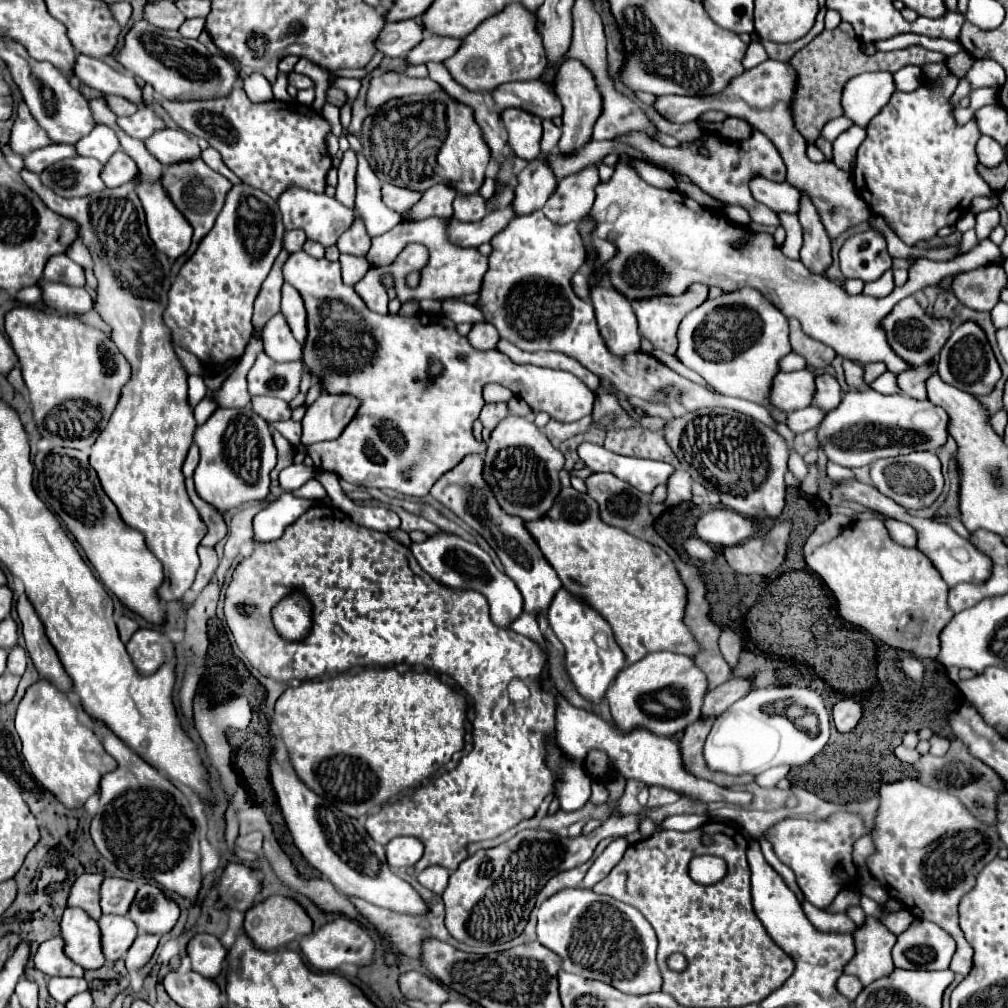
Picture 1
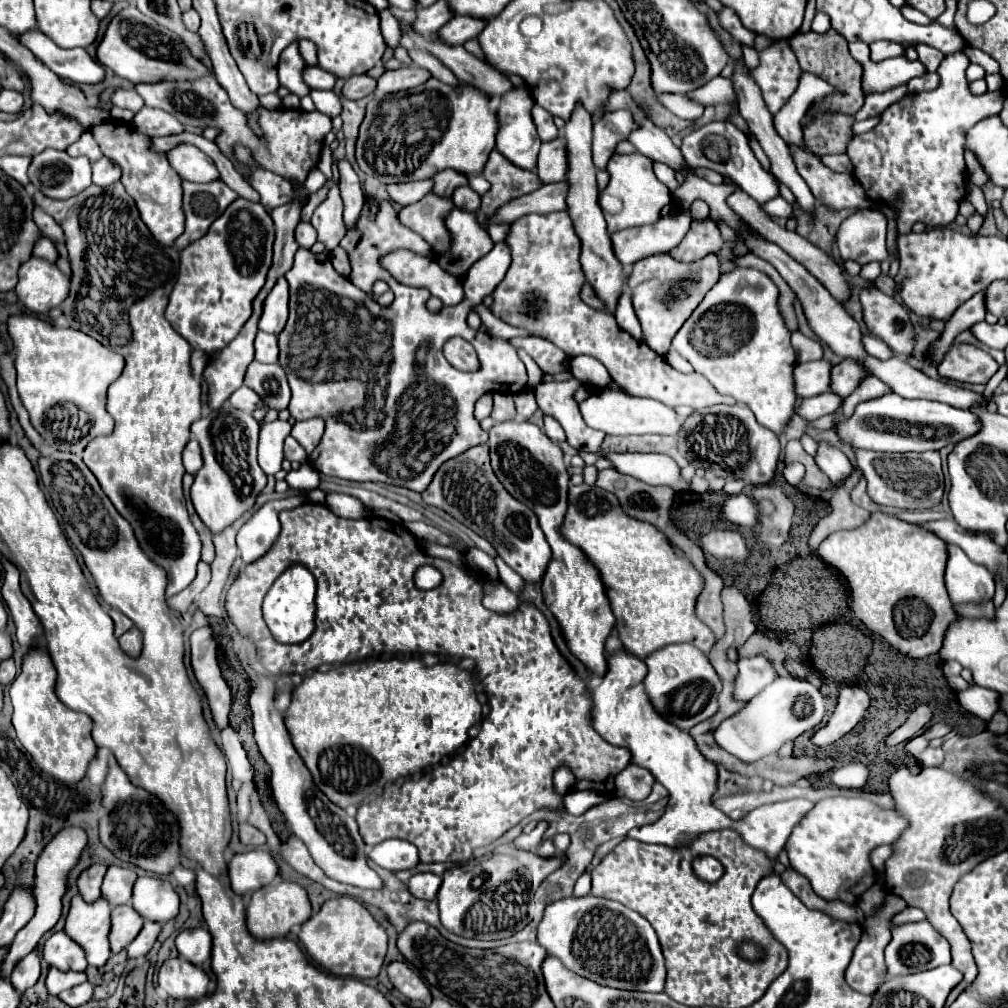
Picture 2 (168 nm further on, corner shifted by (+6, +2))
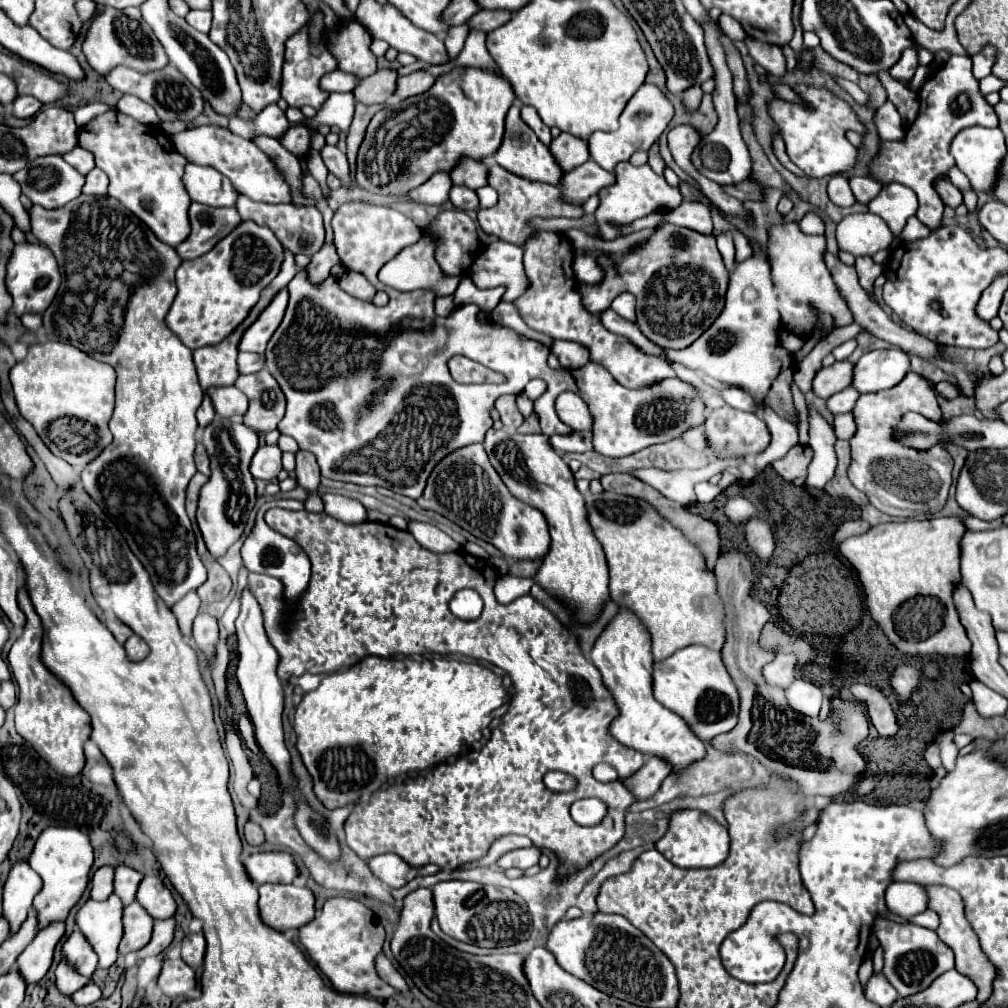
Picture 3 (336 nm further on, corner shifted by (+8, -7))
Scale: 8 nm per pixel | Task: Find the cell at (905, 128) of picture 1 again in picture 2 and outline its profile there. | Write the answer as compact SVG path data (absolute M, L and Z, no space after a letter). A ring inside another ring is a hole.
M964 51L946 55L937 69L940 75L938 89L932 89L928 93L918 93L918 95L908 93L902 101L890 105L884 111L880 125L876 125L868 133L856 135L848 145L846 153L854 165L854 177L866 189L866 193L874 201L898 201L898 207L900 207L898 233L900 235L910 233L916 221L922 221L928 227L940 227L954 221L958 213L958 203L966 195L966 163L964 163L962 139L974 123L978 123L980 119L998 115L1002 111L1004 95L1000 91L996 93L988 91L978 97L970 93L968 79L966 79L968 65L970 65L970 59Z

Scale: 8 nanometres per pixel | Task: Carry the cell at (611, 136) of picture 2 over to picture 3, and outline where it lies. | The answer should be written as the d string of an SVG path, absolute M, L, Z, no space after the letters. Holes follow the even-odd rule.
M642 84L636 94L628 100L626 108L620 114L620 128L616 132L594 132L588 140L590 158L604 170L612 172L614 166L622 160L628 160L636 150L648 152L650 146L660 138L666 130L668 122L674 116L674 108L666 94L662 94L654 84Z

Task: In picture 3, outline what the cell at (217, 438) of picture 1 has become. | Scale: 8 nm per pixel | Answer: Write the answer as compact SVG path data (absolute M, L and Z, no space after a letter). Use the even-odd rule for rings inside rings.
M216 416L202 430L200 442L204 444L210 456L212 474L210 480L200 490L196 520L204 536L206 548L214 558L218 558L242 536L244 526L248 522L248 514L256 504L256 484L252 474L248 472L248 464L258 448L258 436L256 432L252 432L252 428L240 422L232 422Z

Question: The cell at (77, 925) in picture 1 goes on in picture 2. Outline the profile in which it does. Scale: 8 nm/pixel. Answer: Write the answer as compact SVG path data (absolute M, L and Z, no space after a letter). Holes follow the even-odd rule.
M76 895L70 905L64 931L76 943L86 947L86 959L94 967L102 967L112 955L108 941L108 933L112 927L110 911L112 907L104 897L96 899L94 903L86 903L80 895Z

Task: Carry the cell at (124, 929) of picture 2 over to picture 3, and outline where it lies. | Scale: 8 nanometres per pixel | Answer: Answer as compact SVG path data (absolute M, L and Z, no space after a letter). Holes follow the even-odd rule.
M132 902L130 906L124 908L122 924L124 924L124 936L118 946L118 952L122 956L136 952L148 944L148 940L152 936L154 920L146 914L146 910L138 902Z

